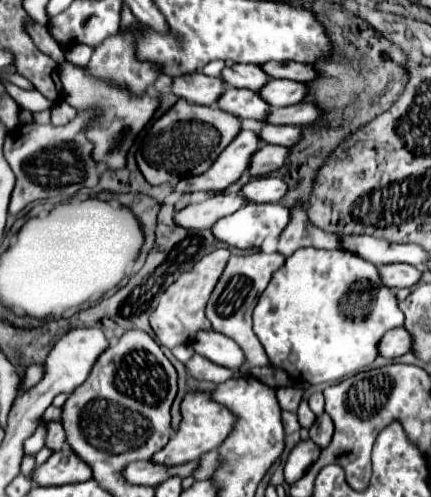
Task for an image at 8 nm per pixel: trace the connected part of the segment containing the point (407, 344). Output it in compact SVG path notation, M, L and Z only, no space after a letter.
M393 328L381 338L379 354L385 358L397 358L413 350L413 336L405 328Z

